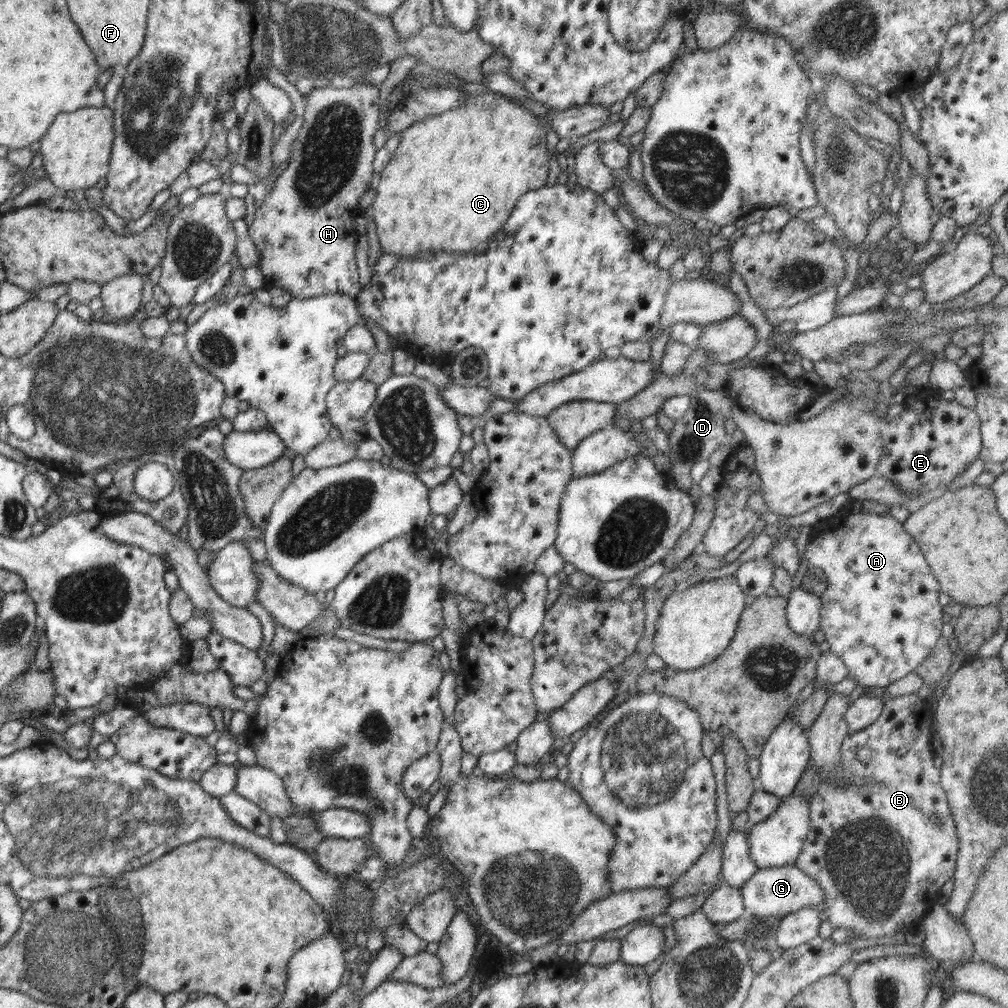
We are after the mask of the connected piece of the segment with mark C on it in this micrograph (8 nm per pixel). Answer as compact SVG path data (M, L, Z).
M480 93L470 95L467 101L458 108L447 110L433 117L426 117L401 131L399 145L392 153L392 158L380 173L380 178L375 182L376 198L370 205L369 216L376 224L377 235L384 253L399 257L411 257L420 251L448 251L461 253L468 251L482 252L488 248L491 236L502 228L508 220L516 201L525 192L535 191L546 186L548 181L548 150L546 149L547 128L538 120L538 117L526 109L520 102L511 100L499 93Z

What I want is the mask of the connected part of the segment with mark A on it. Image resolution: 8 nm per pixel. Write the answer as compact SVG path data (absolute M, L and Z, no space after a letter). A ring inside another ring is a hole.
M863 509L858 511L858 514L852 514L852 516L844 518L844 520L840 518L839 514L836 514L836 518L830 518L829 520L832 524L830 524L828 542L826 542L826 520L821 520L813 527L804 555L801 557L803 569L807 568L807 566L815 566L824 573L828 581L826 589L819 596L821 600L819 629L822 630L825 640L830 644L829 650L836 654L846 665L849 678L854 680L856 684L865 687L888 686L899 678L912 673L918 665L922 664L932 654L932 649L942 638L942 625L944 624L942 623L942 616L944 616L944 612L942 610L943 606L938 603L938 596L941 593L940 583L928 566L924 552L919 548L919 544L904 530L903 524L890 514L887 516L866 514L866 509Z

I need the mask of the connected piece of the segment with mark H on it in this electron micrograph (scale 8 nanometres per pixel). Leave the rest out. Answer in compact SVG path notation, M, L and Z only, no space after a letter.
M366 83L350 88L334 88L328 84L313 89L310 95L304 96L304 101L303 125L292 143L288 166L256 209L248 234L260 252L259 267L264 274L265 288L281 287L299 299L328 293L342 293L355 299L362 286L355 255L359 234L352 222L362 209L359 207L360 197L373 186L372 162L377 151L373 136L379 128L379 88Z

